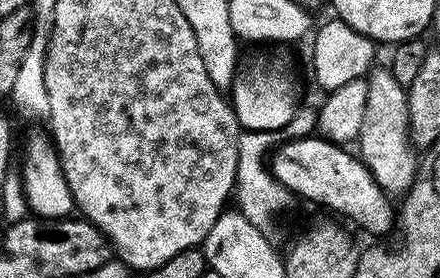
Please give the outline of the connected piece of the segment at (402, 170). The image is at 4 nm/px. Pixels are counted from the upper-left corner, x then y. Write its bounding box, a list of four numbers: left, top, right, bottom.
[355,65,419,196]

